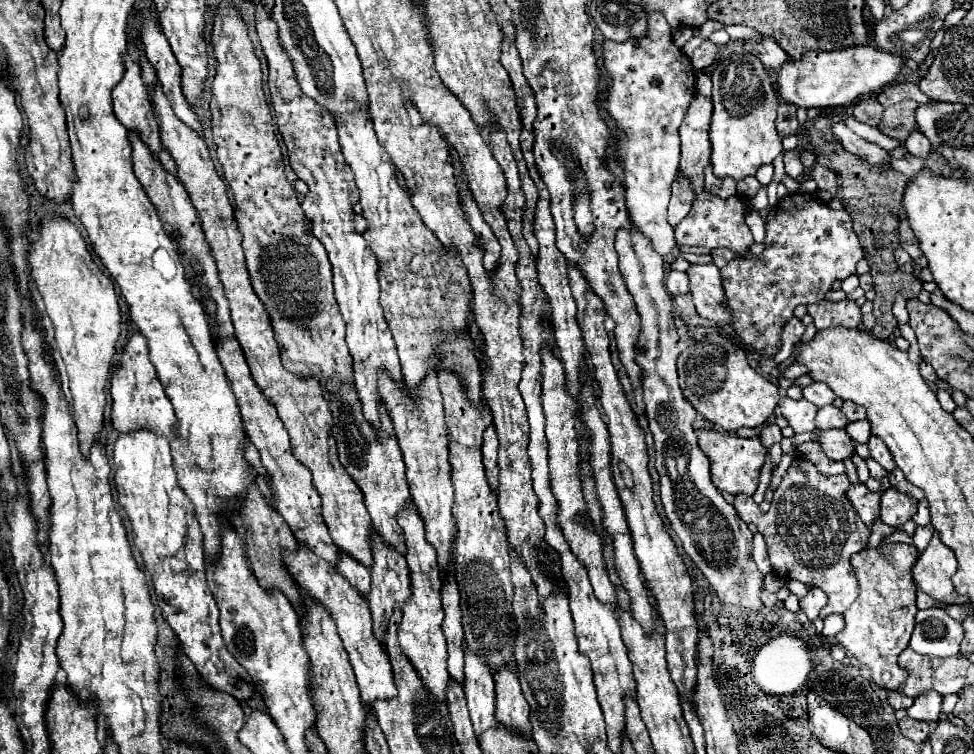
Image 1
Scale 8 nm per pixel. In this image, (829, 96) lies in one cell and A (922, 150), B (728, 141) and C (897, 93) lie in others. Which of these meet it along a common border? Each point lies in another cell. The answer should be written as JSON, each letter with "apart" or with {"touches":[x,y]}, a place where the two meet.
{"A":"apart","B":{"touches":[776,88]},"C":{"touches":[884,86]}}

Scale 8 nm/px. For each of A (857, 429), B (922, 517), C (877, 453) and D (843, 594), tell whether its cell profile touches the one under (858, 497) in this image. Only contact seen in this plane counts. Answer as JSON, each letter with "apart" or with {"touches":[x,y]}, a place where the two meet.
{"A":"apart","B":"apart","C":"apart","D":{"touches":[855,509]}}

